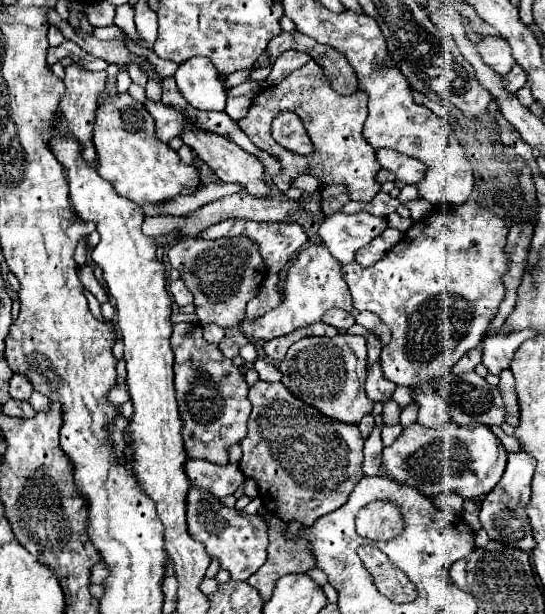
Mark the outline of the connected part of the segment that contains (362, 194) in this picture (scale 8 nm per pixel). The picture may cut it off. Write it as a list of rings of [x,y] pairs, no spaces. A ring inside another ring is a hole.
[[[311,59],[303,67],[287,75],[281,83],[263,87],[253,99],[247,117],[239,121],[239,127],[251,137],[251,141],[259,149],[281,159],[283,173],[273,177],[273,183],[281,193],[285,193],[291,187],[291,181],[303,169],[311,167],[313,175],[321,181],[321,185],[341,183],[347,187],[347,193],[353,201],[371,201],[379,193],[379,183],[375,181],[375,175],[381,167],[375,159],[375,149],[371,149],[371,145],[363,137],[365,119],[367,119],[367,95],[359,89],[353,91],[351,95],[337,93],[331,87],[323,69]],[[283,109],[291,109],[303,119],[303,125],[307,127],[307,133],[315,143],[315,153],[309,157],[309,161],[301,161],[299,155],[291,155],[271,139],[271,127],[269,127],[271,119],[275,117],[275,113]]]

